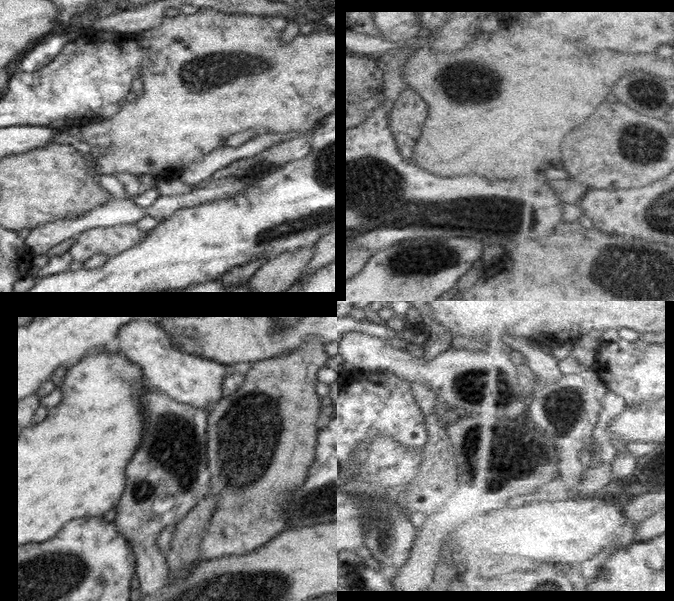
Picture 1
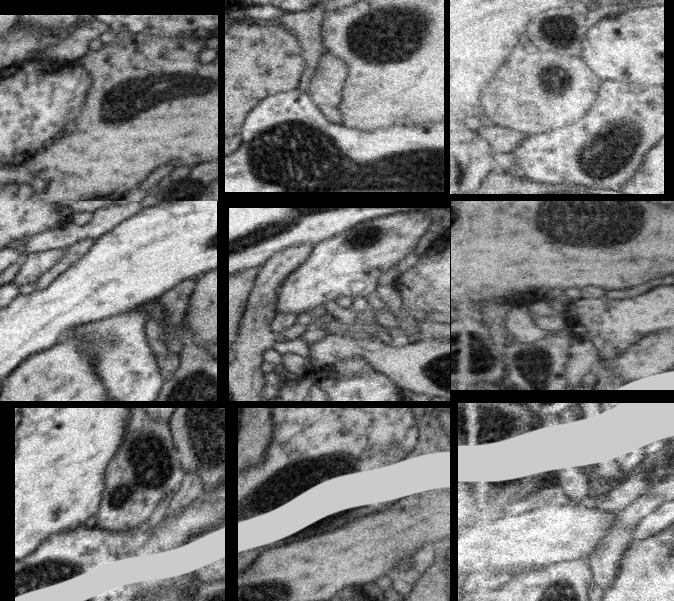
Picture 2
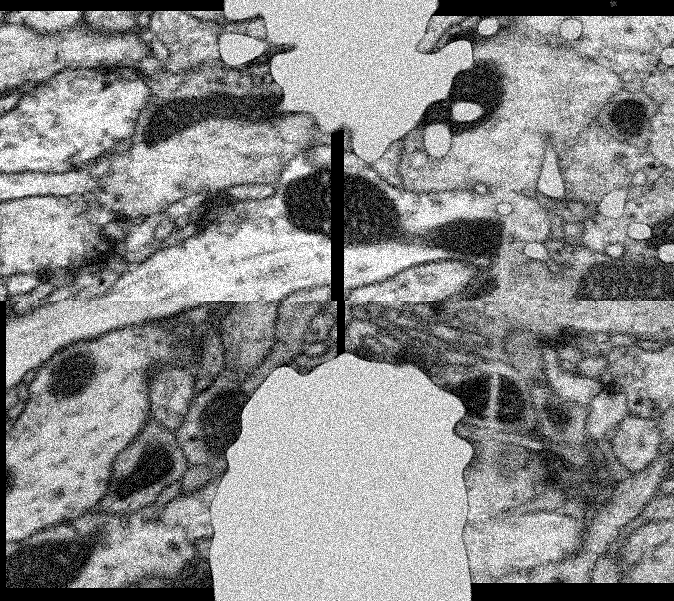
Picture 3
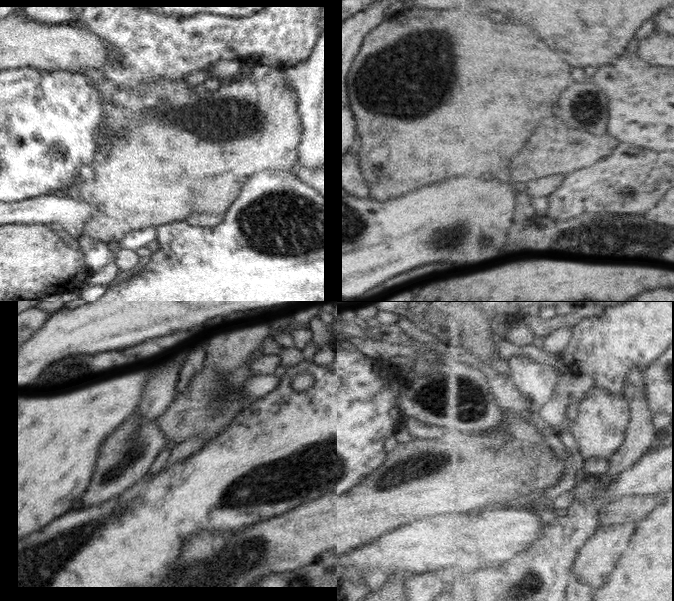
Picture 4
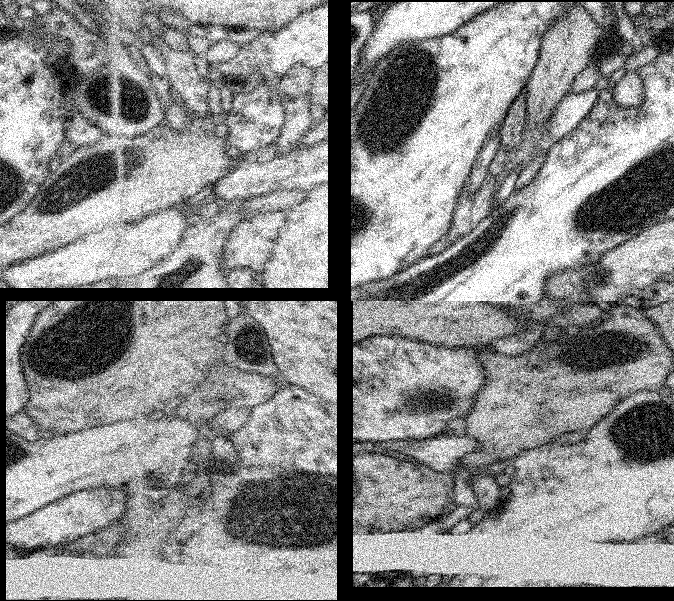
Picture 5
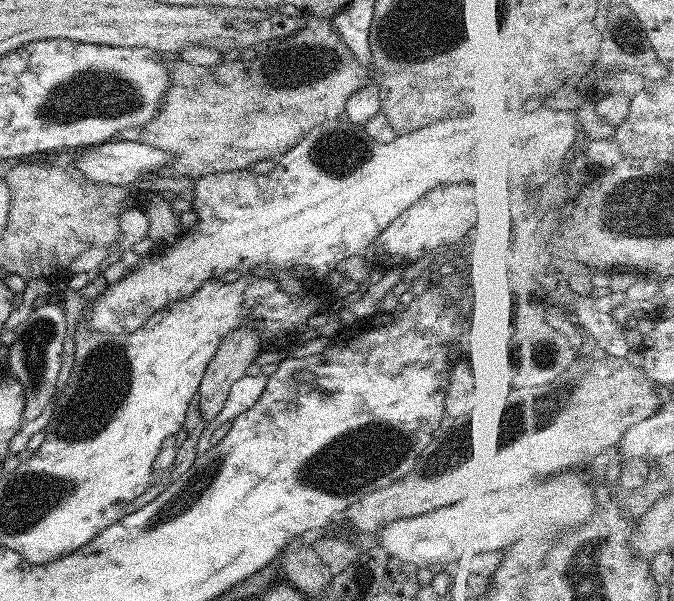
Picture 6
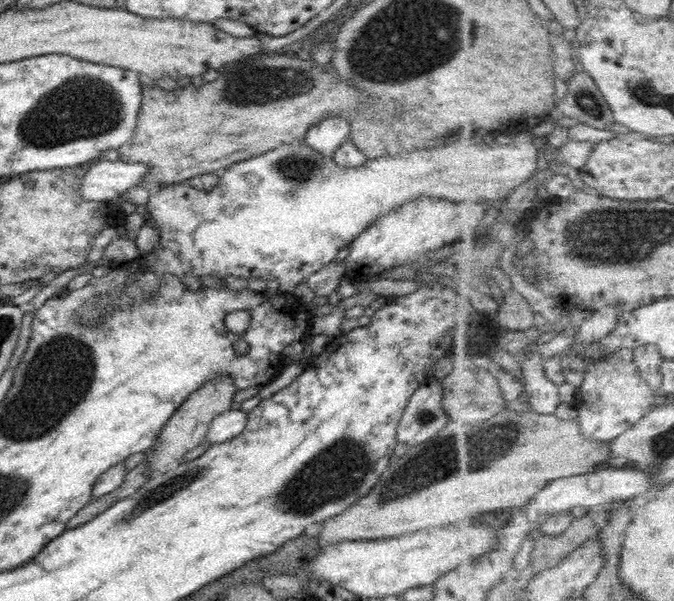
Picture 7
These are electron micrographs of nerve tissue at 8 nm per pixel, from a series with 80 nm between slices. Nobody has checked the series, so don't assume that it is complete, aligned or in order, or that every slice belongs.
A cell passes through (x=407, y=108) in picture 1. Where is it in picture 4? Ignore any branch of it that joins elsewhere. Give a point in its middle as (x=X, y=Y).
(x=347, y=173)

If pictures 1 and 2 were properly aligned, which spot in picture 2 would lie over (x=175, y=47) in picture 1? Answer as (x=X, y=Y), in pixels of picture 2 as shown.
(x=97, y=75)

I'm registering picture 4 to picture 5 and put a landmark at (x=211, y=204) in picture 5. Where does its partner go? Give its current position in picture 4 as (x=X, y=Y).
(x=552, y=516)

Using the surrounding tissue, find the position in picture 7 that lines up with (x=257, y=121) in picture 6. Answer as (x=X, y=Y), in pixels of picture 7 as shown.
(x=206, y=137)

